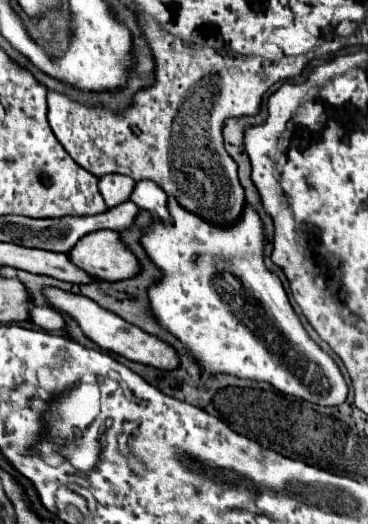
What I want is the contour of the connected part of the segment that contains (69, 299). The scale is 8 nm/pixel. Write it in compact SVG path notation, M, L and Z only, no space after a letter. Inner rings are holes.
M46 287L44 289L44 295L48 297L50 305L56 307L58 311L64 311L68 313L70 317L74 317L82 331L96 343L100 345L102 349L106 351L112 351L112 353L118 353L130 361L136 361L136 363L142 363L142 365L150 365L150 367L156 367L160 371L174 371L178 365L180 365L180 359L178 359L178 353L174 347L170 347L168 343L160 341L158 337L152 337L148 335L146 331L126 323L124 319L120 319L118 315L112 315L110 311L102 309L98 303L94 303L92 299L88 297L82 297L82 295L74 295L74 293L66 293L66 291L60 291L60 289L54 289L54 287Z

